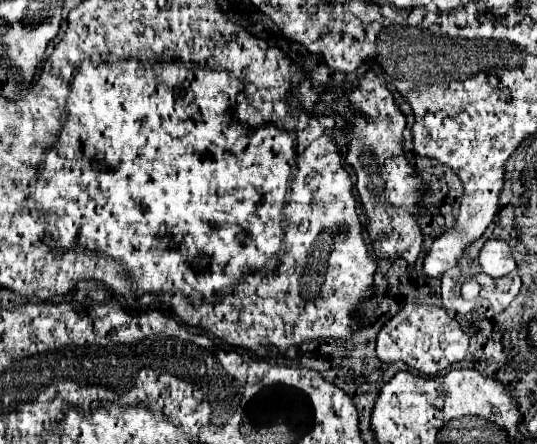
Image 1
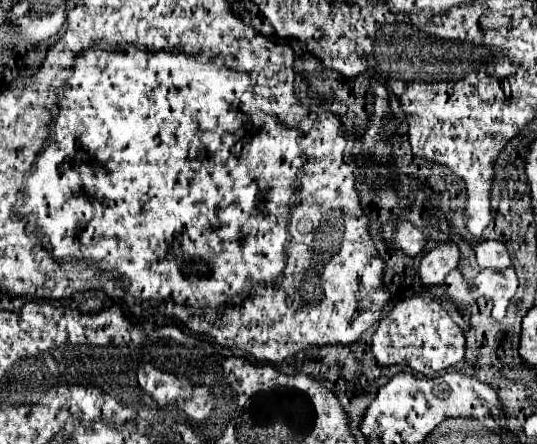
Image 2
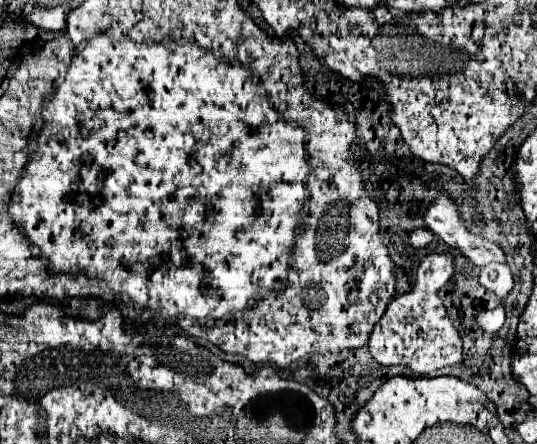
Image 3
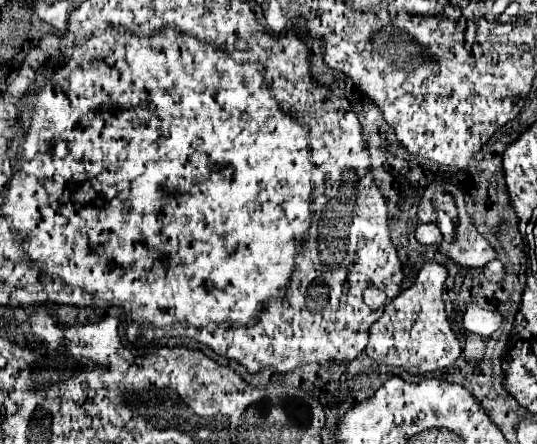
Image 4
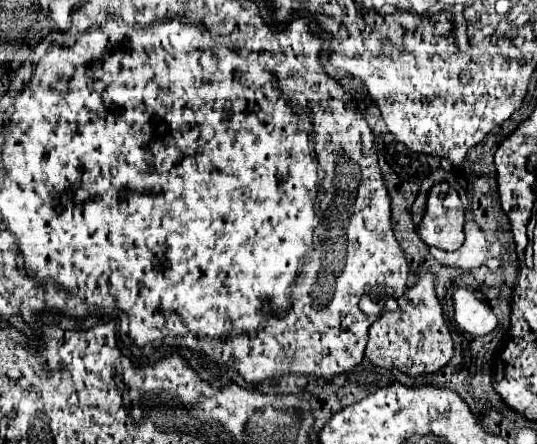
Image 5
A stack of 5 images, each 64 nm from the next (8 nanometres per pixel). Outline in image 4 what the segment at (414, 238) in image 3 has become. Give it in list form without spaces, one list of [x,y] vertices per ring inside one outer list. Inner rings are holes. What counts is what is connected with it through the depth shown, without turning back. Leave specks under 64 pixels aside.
[[[420,224],[416,228],[416,240],[420,244],[442,244],[442,232],[434,224]]]

